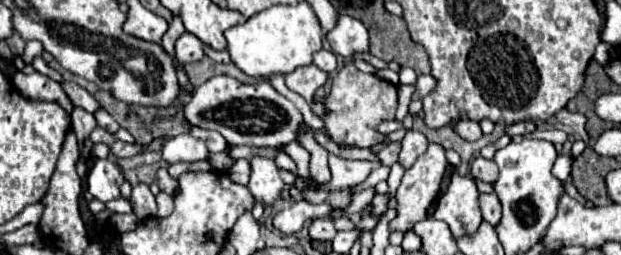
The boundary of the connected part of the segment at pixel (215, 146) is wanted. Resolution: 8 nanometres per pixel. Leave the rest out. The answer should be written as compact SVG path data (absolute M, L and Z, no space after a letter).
M191 128L191 136L195 136L195 138L201 138L201 140L207 144L207 148L209 148L209 152L211 152L211 154L223 152L223 150L225 150L225 146L227 146L225 138L223 138L219 132L213 132L213 130Z

